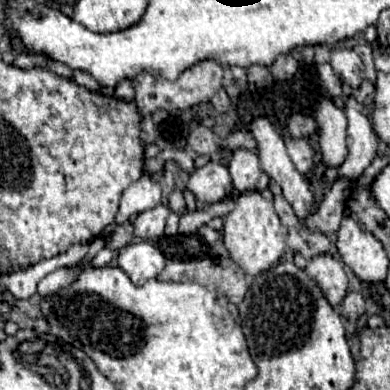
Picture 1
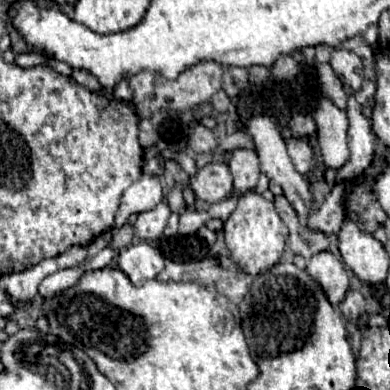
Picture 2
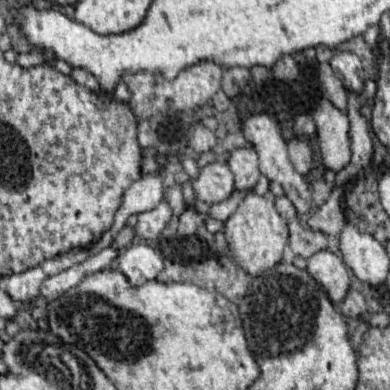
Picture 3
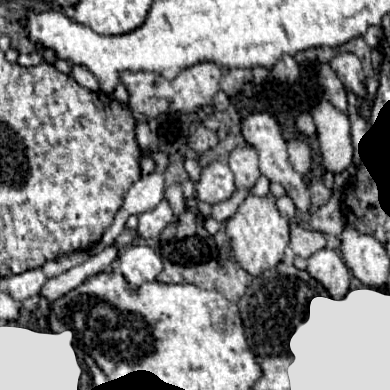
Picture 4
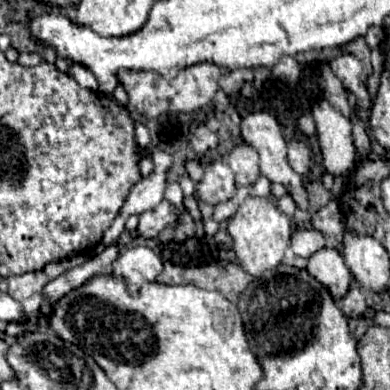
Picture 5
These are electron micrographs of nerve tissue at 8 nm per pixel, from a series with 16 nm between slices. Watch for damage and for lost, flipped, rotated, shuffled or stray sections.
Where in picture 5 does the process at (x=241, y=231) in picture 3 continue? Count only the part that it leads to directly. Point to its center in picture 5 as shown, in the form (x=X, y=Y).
(x=260, y=232)

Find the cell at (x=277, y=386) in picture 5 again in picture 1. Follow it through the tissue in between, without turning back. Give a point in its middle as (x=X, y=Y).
(x=297, y=340)

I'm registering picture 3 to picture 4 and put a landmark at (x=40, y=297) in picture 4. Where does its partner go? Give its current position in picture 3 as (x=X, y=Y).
(x=40, y=297)

